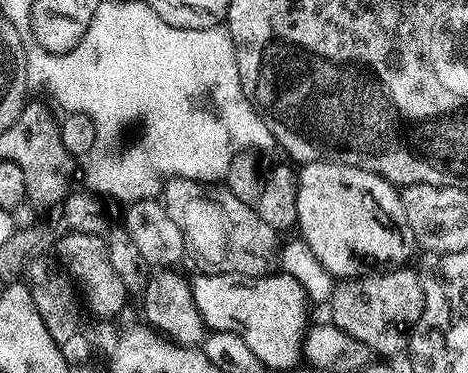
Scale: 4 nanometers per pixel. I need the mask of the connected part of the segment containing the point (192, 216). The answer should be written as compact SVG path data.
M171 177L163 185L163 204L167 215L183 231L186 250L197 256L209 273L238 273L248 277L267 277L279 269L278 230L259 219L254 206L235 199L232 188L225 187L221 201L216 201L200 181Z

